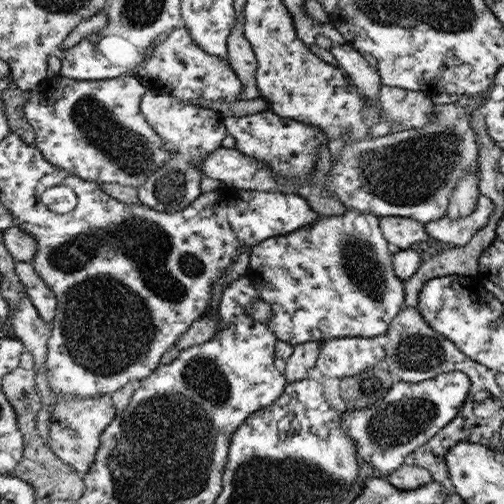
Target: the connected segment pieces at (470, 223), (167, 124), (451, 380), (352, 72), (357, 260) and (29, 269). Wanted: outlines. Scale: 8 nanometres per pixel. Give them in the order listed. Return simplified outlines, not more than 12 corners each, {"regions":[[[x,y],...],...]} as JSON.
{"regions":[[[480,195],[472,215],[447,215],[425,224],[440,246],[462,247],[495,215]],[[147,91],[142,111],[172,152],[137,188],[168,214],[203,194],[200,162],[230,134],[212,109]],[[463,371],[398,380],[343,412],[360,460],[389,475],[458,416]],[[348,44],[329,50],[356,90],[380,106],[376,69]],[[347,208],[252,247],[278,340],[385,335],[404,282]],[[15,261],[15,273],[51,323],[57,299],[31,262]]]}

